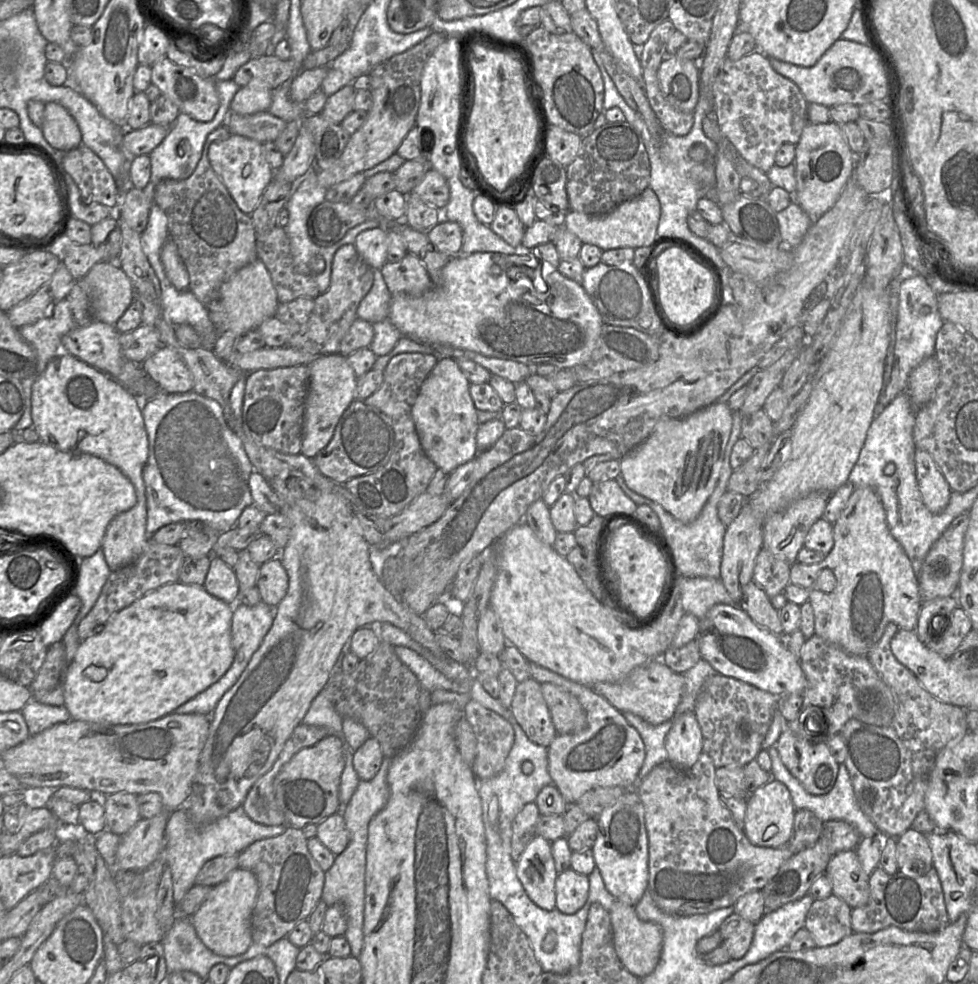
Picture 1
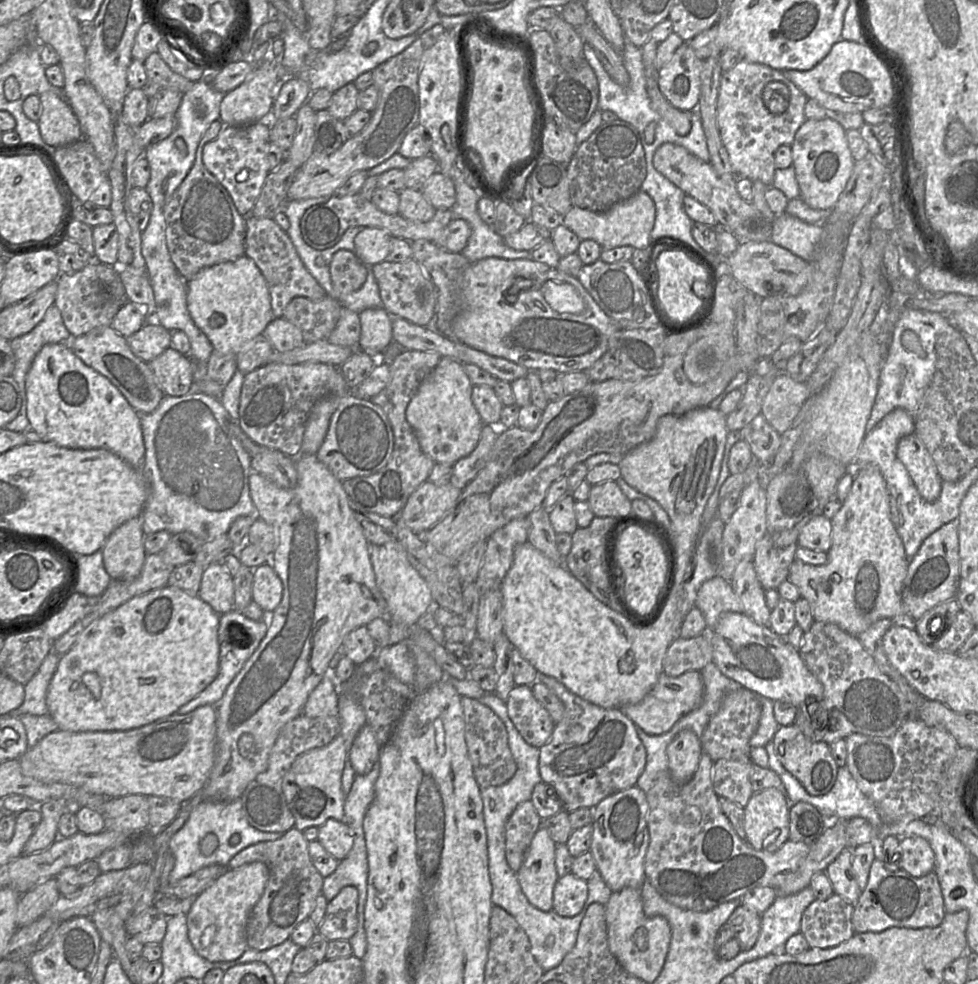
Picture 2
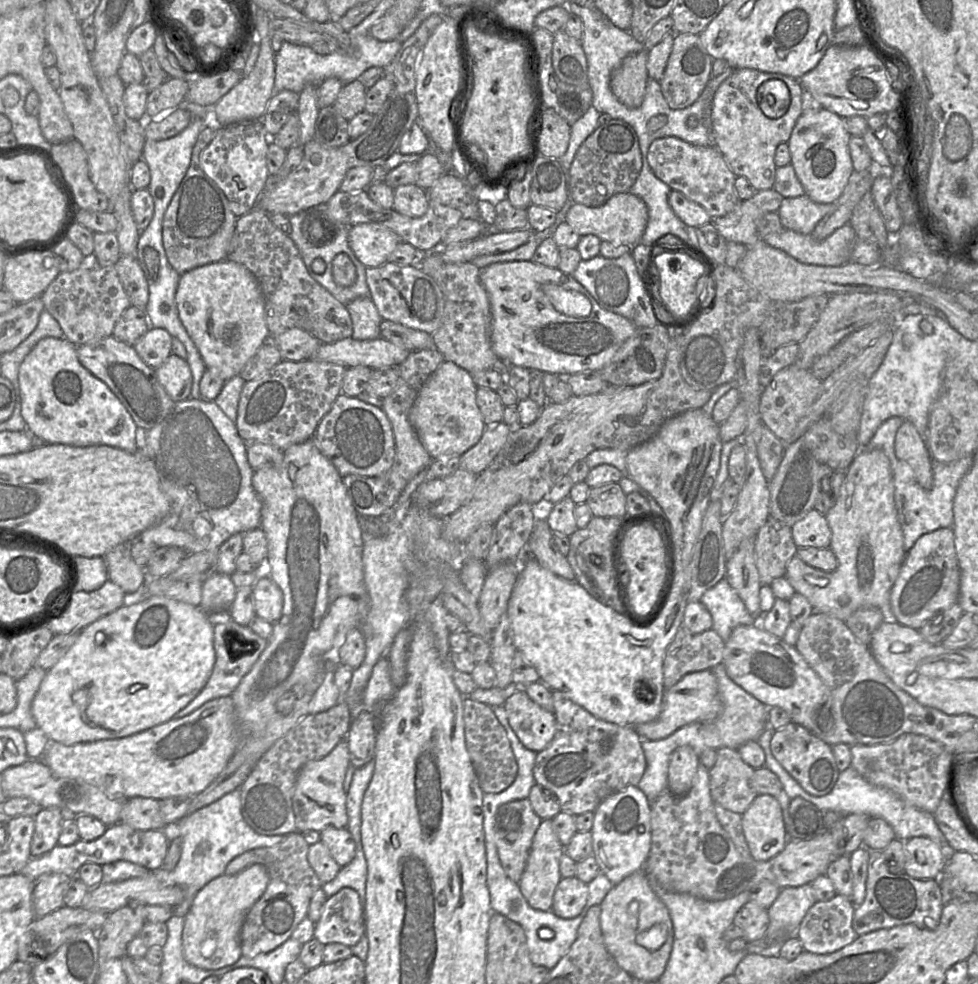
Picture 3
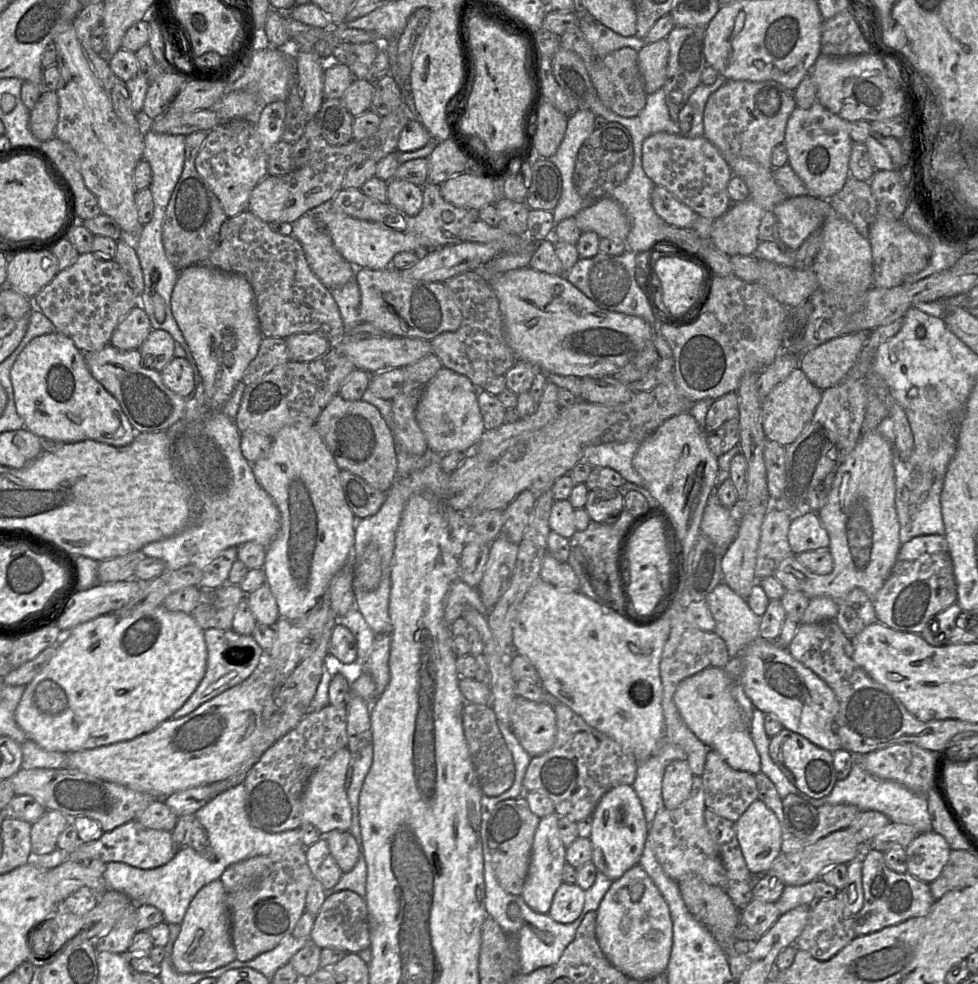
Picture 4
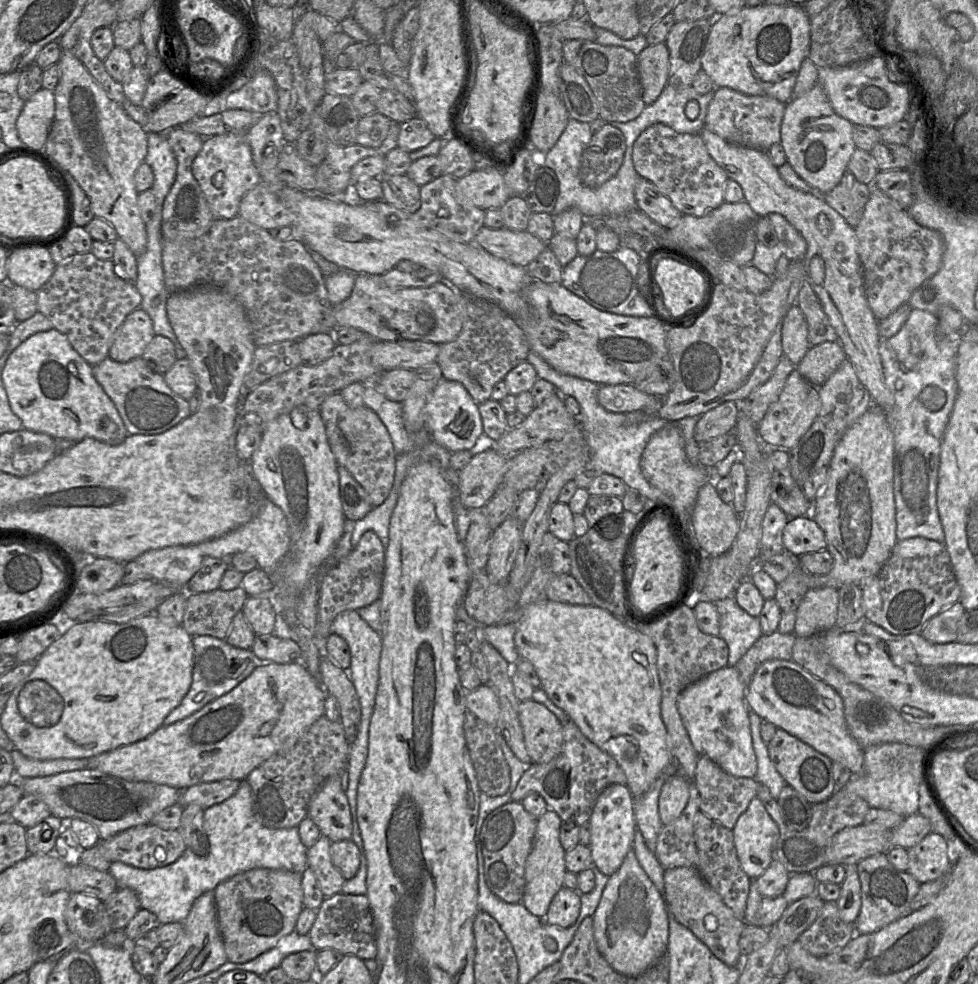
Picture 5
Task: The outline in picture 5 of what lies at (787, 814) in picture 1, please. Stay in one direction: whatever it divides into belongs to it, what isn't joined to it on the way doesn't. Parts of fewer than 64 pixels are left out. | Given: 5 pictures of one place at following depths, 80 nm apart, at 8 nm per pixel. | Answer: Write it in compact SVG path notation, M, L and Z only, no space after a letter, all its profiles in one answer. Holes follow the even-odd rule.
M756 796L732 828L737 857L752 879L760 877L774 859L779 837L777 824Z

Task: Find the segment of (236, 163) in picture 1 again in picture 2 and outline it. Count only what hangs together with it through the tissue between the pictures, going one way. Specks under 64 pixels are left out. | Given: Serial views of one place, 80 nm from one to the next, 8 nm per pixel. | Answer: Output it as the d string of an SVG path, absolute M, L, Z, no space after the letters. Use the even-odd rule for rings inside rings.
M259 120L247 125L226 125L203 149L205 167L225 187L238 212L245 217L251 215L251 210L270 172L267 159L269 143L270 123L267 120Z

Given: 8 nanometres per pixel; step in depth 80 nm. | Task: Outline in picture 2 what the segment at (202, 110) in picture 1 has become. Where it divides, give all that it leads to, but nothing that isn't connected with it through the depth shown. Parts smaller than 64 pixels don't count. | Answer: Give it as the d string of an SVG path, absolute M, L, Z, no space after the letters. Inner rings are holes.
M157 52L151 53L143 64L148 80L157 83L160 88L186 93L194 85L194 82L174 72Z

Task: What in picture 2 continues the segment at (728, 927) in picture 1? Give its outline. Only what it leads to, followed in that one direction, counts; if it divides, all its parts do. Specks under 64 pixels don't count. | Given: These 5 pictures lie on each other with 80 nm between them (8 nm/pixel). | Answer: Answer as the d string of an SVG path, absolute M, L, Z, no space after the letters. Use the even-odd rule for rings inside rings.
M740 905L729 917L726 925L733 931L733 939L738 941L741 951L747 951L759 937L761 915Z

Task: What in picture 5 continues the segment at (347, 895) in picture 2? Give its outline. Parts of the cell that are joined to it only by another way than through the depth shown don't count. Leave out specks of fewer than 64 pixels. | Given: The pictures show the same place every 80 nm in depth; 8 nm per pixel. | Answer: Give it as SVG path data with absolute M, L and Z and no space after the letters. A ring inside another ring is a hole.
M340 892L331 897L325 897L316 911L316 920L308 936L314 947L313 950L316 951L332 949L362 960L374 960L377 955L375 922L366 895Z

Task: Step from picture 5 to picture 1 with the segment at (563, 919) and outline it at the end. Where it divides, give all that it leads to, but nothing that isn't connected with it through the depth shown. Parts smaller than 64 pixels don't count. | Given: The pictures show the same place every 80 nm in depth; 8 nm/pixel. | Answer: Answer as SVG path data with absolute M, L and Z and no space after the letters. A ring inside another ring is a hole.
M572 868L557 875L556 909L564 914L574 914L586 903L589 895L589 877Z

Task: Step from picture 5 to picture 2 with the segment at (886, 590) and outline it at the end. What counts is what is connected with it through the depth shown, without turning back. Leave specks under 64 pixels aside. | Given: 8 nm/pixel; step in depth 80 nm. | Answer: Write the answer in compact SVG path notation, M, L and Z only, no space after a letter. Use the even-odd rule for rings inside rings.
M958 519L944 524L930 534L909 560L901 599L904 613L918 621L928 610L950 599L956 599L960 573Z

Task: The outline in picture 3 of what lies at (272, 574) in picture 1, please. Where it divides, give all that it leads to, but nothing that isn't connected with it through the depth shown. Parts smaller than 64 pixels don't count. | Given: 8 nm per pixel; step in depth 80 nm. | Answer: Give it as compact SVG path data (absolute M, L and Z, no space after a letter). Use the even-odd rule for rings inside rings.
M267 557L258 565L263 567L263 574L268 575L259 575L253 586L255 615L273 624L281 616L283 594L269 576Z

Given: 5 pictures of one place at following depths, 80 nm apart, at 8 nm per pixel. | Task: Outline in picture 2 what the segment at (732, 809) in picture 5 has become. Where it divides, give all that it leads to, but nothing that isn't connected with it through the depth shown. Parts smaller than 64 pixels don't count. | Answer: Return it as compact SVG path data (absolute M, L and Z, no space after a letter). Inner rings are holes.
M749 758L715 761L712 786L716 795L744 808L754 793L750 782L751 769L752 762Z

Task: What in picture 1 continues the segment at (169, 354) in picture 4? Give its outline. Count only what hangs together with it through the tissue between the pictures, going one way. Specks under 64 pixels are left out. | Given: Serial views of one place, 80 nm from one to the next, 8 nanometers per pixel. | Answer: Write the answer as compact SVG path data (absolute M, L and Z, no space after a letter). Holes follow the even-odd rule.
M146 325L121 333L119 343L122 355L136 364L142 364L162 346L158 329L155 326Z

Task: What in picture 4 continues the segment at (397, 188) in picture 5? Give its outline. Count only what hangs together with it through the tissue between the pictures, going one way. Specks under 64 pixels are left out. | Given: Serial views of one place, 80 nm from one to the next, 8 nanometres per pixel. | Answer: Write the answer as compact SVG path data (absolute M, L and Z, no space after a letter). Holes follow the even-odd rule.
M396 178L387 183L387 203L410 215L417 215L423 204L423 186Z

